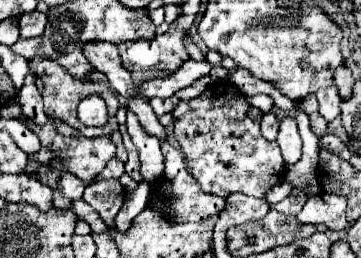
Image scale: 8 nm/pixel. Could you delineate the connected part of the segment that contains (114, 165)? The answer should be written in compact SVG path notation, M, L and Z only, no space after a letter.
M114 157L107 163L107 167L95 177L95 181L97 181L97 179L99 179L99 181L101 181L101 179L111 179L111 177L119 179L123 171L125 171L125 165L123 165L119 159Z

